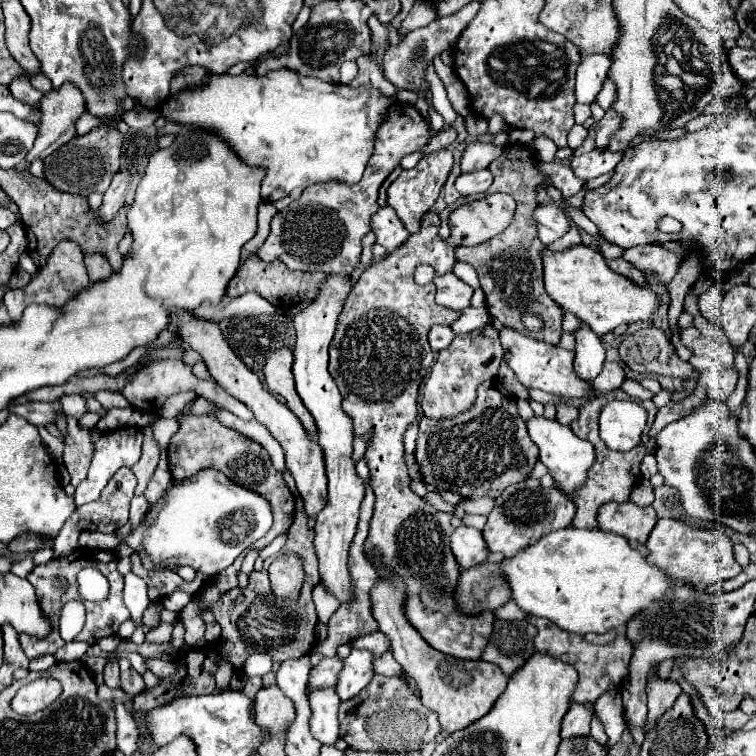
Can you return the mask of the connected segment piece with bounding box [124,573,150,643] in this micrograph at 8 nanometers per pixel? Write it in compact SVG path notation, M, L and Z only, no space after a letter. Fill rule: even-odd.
M134 573L126 575L126 585L124 585L124 603L130 611L130 619L136 623L136 631L130 637L134 643L144 641L144 631L142 631L142 613L150 605L150 599L146 595L146 583L136 577Z

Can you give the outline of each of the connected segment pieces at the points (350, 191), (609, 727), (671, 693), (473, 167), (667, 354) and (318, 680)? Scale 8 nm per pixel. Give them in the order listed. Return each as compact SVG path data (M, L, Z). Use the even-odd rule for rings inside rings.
M396 101L390 105L382 125L374 135L374 151L366 165L362 179L356 185L340 181L316 183L304 189L302 197L286 207L286 217L276 213L270 223L270 235L258 249L258 257L266 263L280 259L288 269L296 271L324 271L324 273L352 273L362 251L362 237L372 231L370 217L378 211L378 189L384 179L400 165L402 157L420 151L428 143L426 119L414 105ZM286 225L286 243L282 239Z
M612 689L612 693L604 693L604 697L600 697L594 703L594 713L600 719L600 723L604 725L604 731L608 735L608 745L606 749L610 749L612 745L618 743L622 731L626 729L624 723L624 709L622 709L622 701L620 701L620 691Z
M654 677L646 685L646 695L648 695L648 725L646 731L656 725L656 719L674 705L676 697L682 693L680 685L672 679L660 679Z
M472 141L468 143L460 167L464 173L468 171L478 171L488 167L496 157L500 157L500 153L504 153L504 147L496 147L490 143L482 143L482 141Z
M648 327L622 339L618 353L622 361L636 373L668 375L684 381L700 381L700 373L690 363L678 359L670 339L660 329Z
M338 655L334 657L324 657L318 667L310 673L310 689L320 689L320 687L330 687L336 685L338 673L342 669L342 659Z

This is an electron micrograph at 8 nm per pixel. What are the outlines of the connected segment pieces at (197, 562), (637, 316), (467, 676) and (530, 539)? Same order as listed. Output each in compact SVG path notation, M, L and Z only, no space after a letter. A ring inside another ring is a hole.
M202 469L184 481L172 479L164 497L146 513L142 524L120 537L140 555L147 569L192 567L210 577L230 567L246 547L268 533L270 525L272 511L264 497L236 485L216 469Z
M578 245L564 253L552 253L548 247L542 251L544 283L548 295L564 309L574 313L580 321L588 323L600 337L614 331L618 325L646 323L656 313L660 299L648 285L636 285L626 277L614 273L600 251Z
M392 577L392 583L380 579L380 583L372 589L372 613L378 621L378 631L382 631L390 639L390 651L394 653L394 659L404 667L404 671L416 681L420 699L424 705L438 713L440 725L446 733L460 731L468 727L470 723L484 717L494 701L504 693L508 675L500 671L500 667L486 663L482 659L478 661L464 661L456 657L448 657L436 649L432 649L428 643L422 641L422 637L404 621L404 583L396 577Z
M524 479L520 483L508 485L498 499L494 501L494 509L488 515L488 523L484 527L484 539L492 553L502 553L504 557L514 557L526 547L534 545L546 533L566 529L576 515L576 505L572 499L556 487L542 489L538 479ZM556 513L556 519L554 519Z

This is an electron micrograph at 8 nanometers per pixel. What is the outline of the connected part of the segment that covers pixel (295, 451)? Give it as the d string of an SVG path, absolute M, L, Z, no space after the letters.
M176 313L176 317L172 317L172 323L176 325L176 331L182 337L182 341L202 355L202 359L208 365L208 371L214 377L214 381L228 395L242 401L256 415L256 419L272 433L272 437L282 445L284 455L286 455L286 467L290 469L292 477L296 479L298 493L304 501L304 511L308 513L308 517L316 517L320 513L320 509L324 507L324 501L326 501L324 453L322 453L316 437L308 435L304 431L304 427L300 425L300 419L282 401L278 401L270 391L266 391L262 387L258 375L254 371L250 371L242 363L242 359L230 349L230 345L226 343L226 339L224 339L224 335L222 335L222 331L218 329L216 323L194 319L190 313Z

